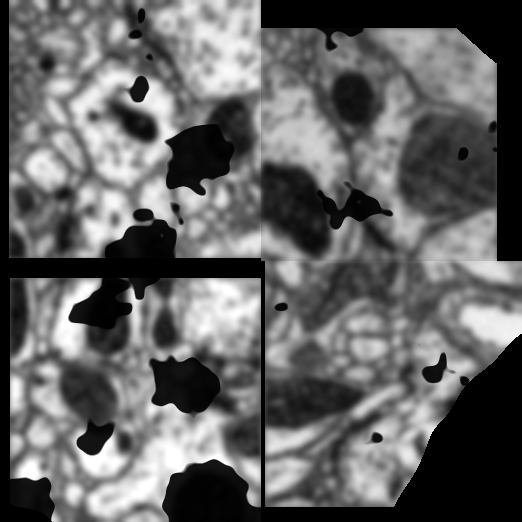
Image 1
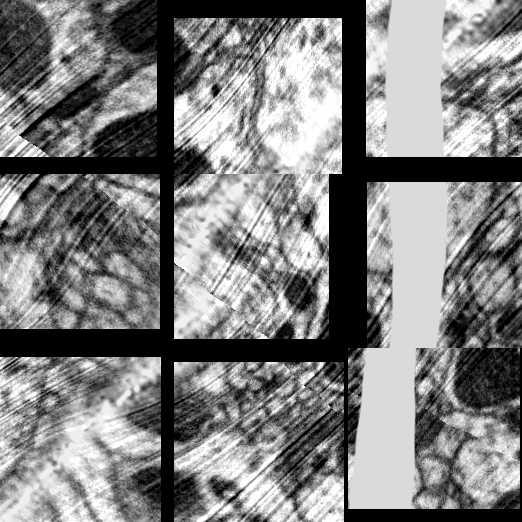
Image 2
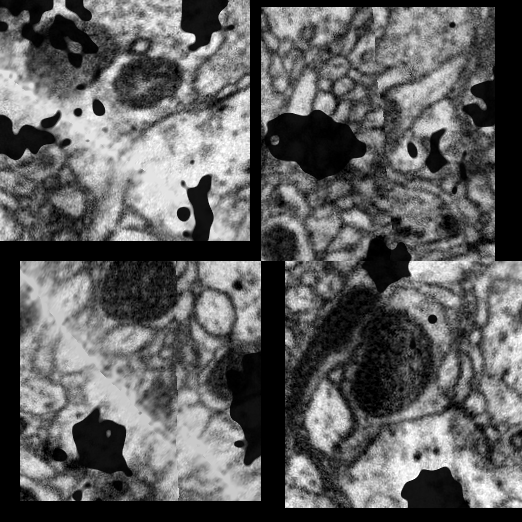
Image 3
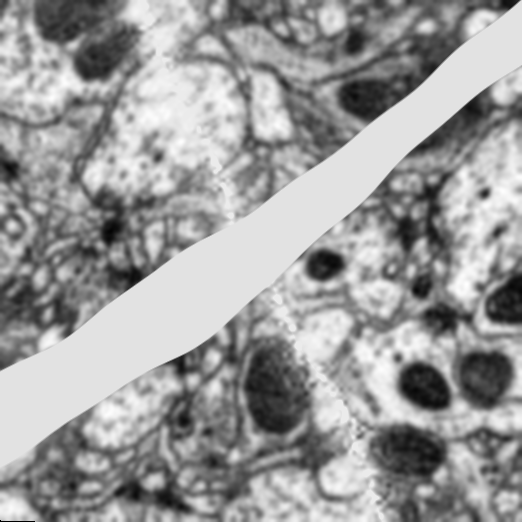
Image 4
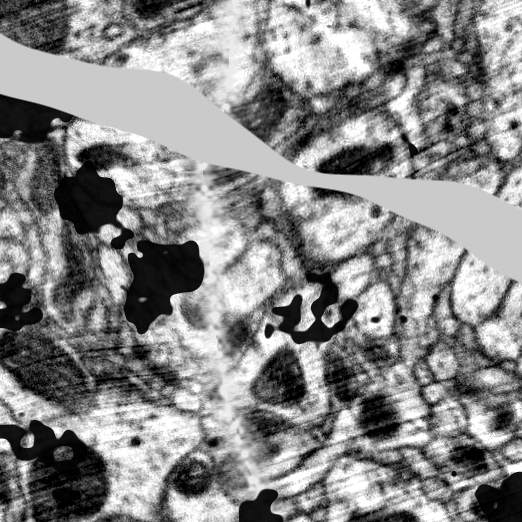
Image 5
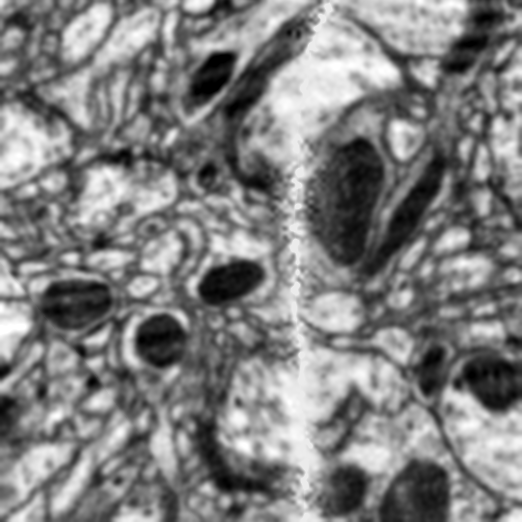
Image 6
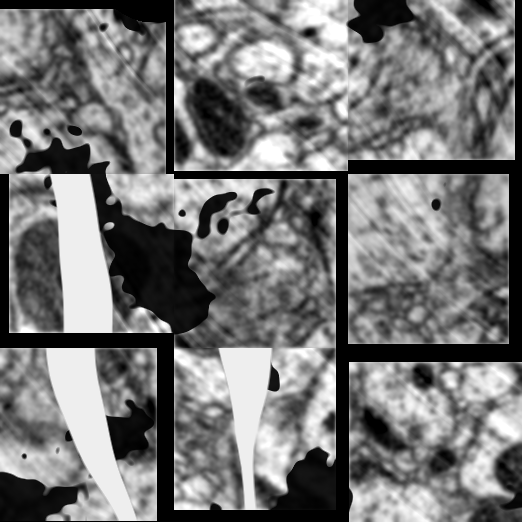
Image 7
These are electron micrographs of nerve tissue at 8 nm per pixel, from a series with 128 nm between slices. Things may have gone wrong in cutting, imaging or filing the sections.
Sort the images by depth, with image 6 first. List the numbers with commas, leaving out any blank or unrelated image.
6, 3, 4, 7, 5, 1, 2

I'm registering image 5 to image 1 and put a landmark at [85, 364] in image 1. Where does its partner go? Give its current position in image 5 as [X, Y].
[280, 410]

